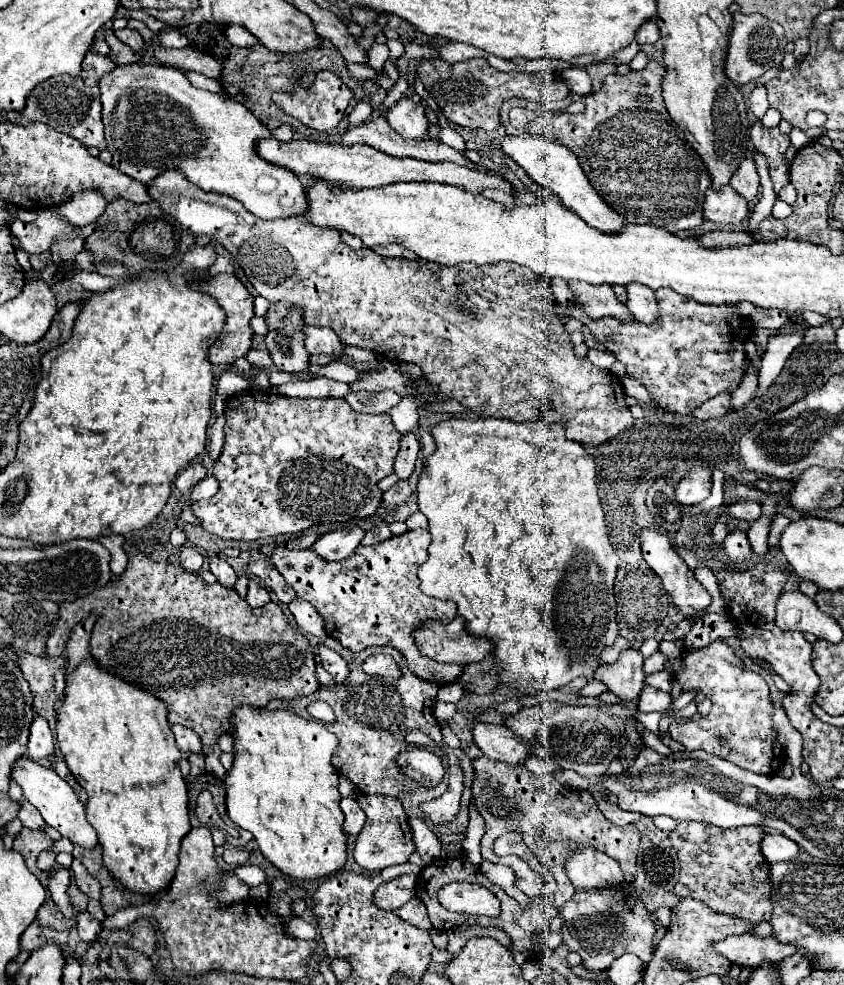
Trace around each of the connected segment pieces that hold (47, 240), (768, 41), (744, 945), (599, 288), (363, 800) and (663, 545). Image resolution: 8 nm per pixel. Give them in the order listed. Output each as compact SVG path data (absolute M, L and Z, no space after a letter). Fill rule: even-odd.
M45 209L43 213L37 213L37 219L31 223L23 223L19 219L13 221L11 233L17 237L17 249L33 255L49 251L49 245L55 237L71 235L71 225L67 227L65 221L51 213L51 209Z
M733 13L733 31L729 39L729 51L727 51L727 61L725 61L725 73L731 81L737 85L753 83L759 79L765 71L771 67L777 67L783 61L785 55L785 31L779 23L769 21L763 15L743 15L743 13Z
M731 935L719 943L715 943L715 949L725 955L731 963L739 963L741 967L759 967L761 961L781 961L789 955L793 955L797 949L793 945L781 945L775 937L753 937L753 935Z
M569 281L569 289L573 291L575 301L583 305L583 311L591 319L611 315L619 321L633 321L633 315L629 313L627 305L617 301L611 285L589 285L581 281Z
M359 795L357 803L367 813L367 821L357 835L355 845L355 861L369 873L379 873L385 867L407 863L409 855L415 851L411 839L411 827L405 815L405 809L397 797L381 797L381 795Z
M645 529L643 535L641 535L641 549L643 549L643 559L647 561L647 565L661 577L661 583L665 587L665 591L673 597L673 603L675 607L679 609L679 613L685 617L685 619L695 619L699 617L699 613L703 613L709 605L711 605L711 595L707 593L707 589L697 583L693 571L687 567L687 563L675 553L675 549L671 547L669 539L659 533L659 531L651 531L651 529Z

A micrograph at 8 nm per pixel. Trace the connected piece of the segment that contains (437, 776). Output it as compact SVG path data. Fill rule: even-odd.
M405 749L397 757L397 765L407 777L423 785L425 789L433 789L443 781L445 767L441 759L427 749Z

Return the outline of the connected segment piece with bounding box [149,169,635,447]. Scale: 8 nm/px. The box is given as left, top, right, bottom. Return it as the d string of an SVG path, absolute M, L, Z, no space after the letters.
M177 169L155 177L149 193L187 233L209 235L221 243L239 261L255 291L269 303L297 305L307 325L333 329L345 345L371 349L397 363L411 361L419 365L437 395L455 399L477 415L531 421L537 419L543 399L551 399L555 411L549 417L567 419L567 439L589 447L607 443L635 425L625 405L621 379L613 377L611 371L595 367L587 357L573 353L569 333L555 313L549 279L531 269L513 263L461 263L445 267L431 261L381 257L369 247L355 251L341 241L335 229L321 229L299 217L263 221L249 213L237 199L205 193L197 185L191 185Z

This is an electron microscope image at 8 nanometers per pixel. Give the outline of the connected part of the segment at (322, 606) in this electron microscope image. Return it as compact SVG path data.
M415 529L377 545L359 545L351 557L337 563L323 561L313 549L289 551L277 547L271 563L285 577L287 585L297 591L297 597L313 603L325 621L327 635L337 639L345 649L357 653L371 645L391 645L407 659L407 667L417 677L447 685L459 679L463 665L437 663L421 655L413 639L419 623L429 619L449 623L457 617L457 605L453 601L429 597L419 589L417 569L427 561L429 541L431 535L427 529Z

